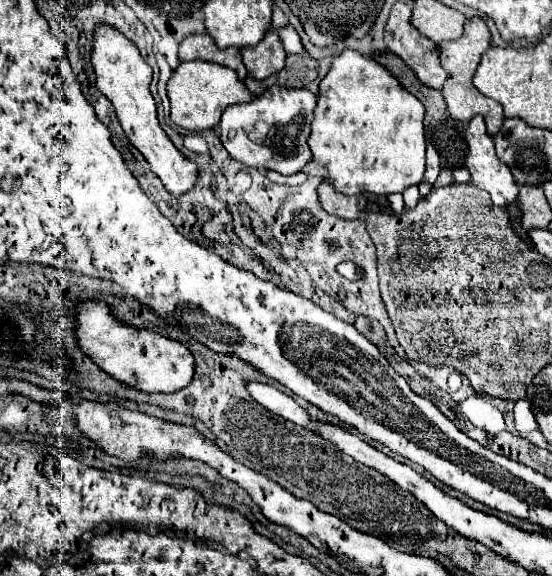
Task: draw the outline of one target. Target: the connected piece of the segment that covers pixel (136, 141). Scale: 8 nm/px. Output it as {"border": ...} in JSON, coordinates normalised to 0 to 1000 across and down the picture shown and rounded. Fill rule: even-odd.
{"border":[[[176,40],[168,50],[168,89],[165,89],[165,109],[172,116],[176,130],[176,155],[205,179],[208,196],[216,203],[216,214],[237,245],[274,293],[288,304],[299,328],[306,335],[328,339],[342,332],[353,321],[357,311],[357,286],[342,280],[303,238],[303,231],[292,224],[284,207],[284,186],[270,158],[274,144],[274,116],[255,99],[252,85],[245,85],[245,75],[237,75],[223,57],[216,57],[208,47],[194,40]]]}

